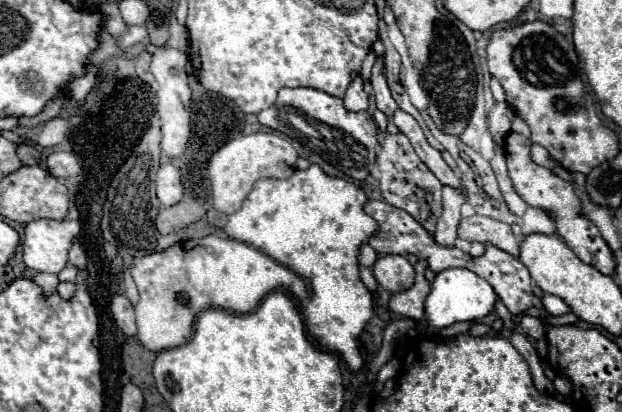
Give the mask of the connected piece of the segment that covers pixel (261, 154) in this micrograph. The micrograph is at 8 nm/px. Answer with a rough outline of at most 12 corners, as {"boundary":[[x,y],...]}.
{"boundary":[[274,133],[236,137],[206,173],[232,215],[260,177],[290,177],[296,149]]}

